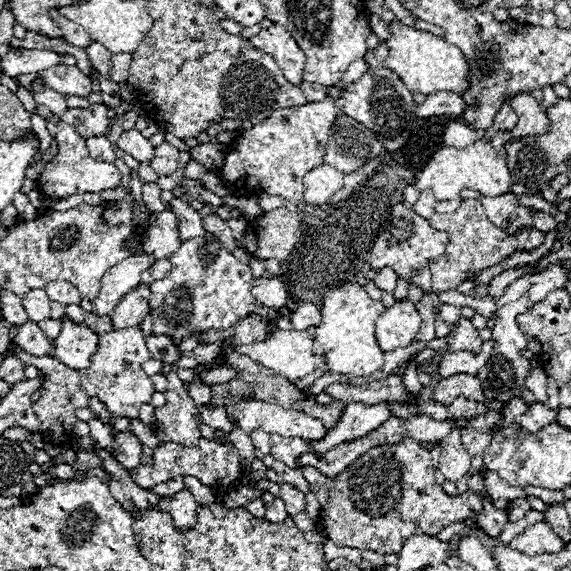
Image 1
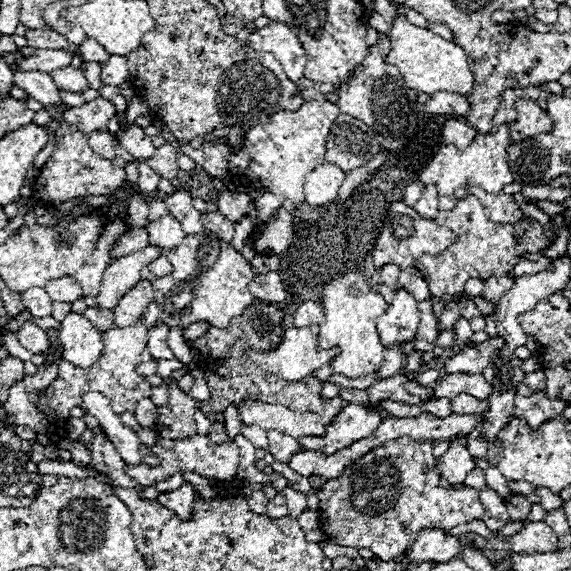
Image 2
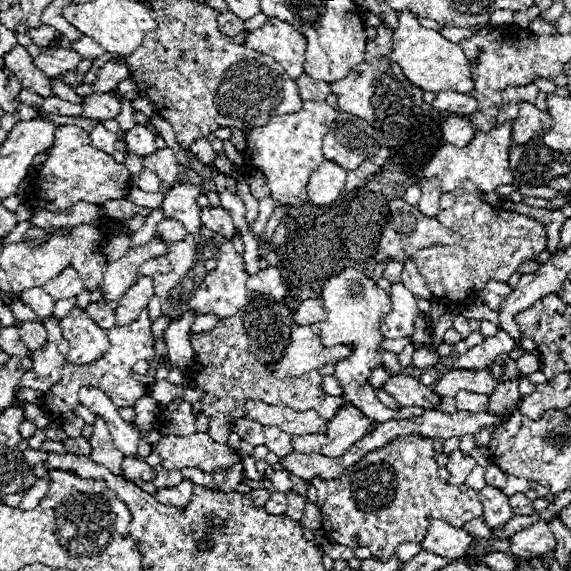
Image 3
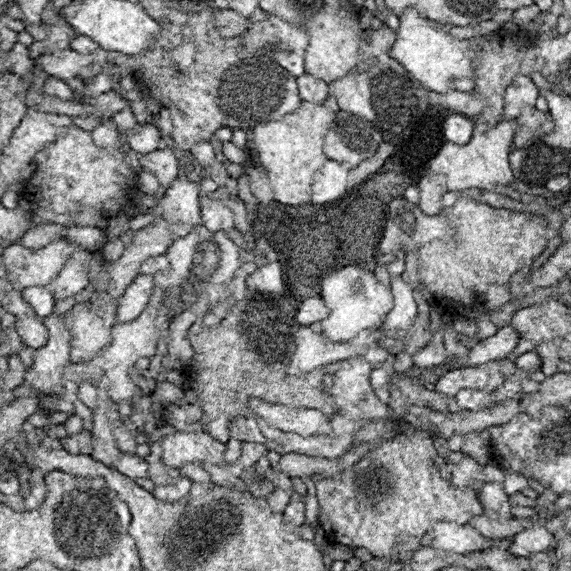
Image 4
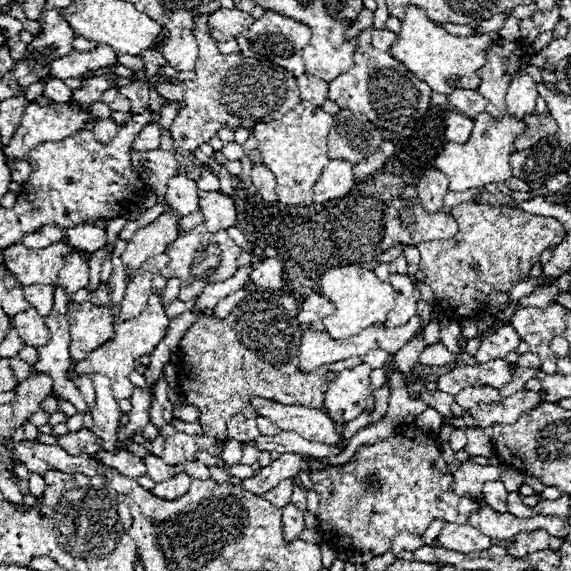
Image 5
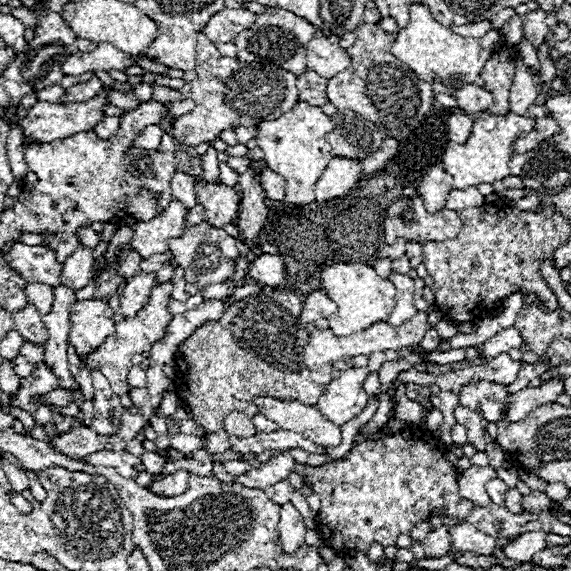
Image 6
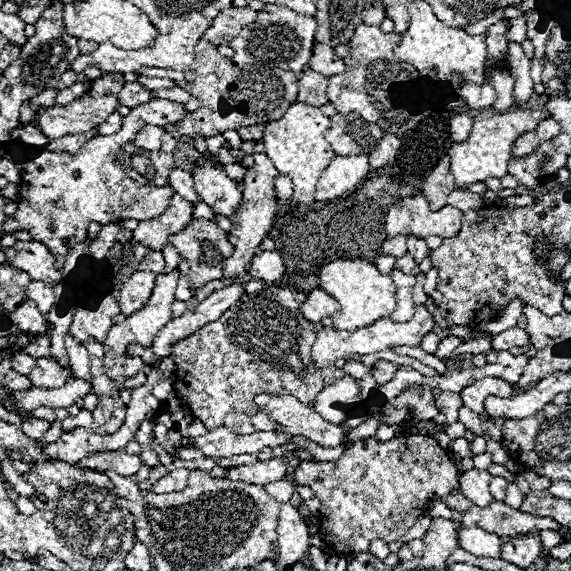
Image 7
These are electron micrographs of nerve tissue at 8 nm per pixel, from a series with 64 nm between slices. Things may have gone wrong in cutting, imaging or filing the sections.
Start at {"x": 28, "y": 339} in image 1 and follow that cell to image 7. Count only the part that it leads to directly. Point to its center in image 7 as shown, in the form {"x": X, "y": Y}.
{"x": 30, "y": 320}

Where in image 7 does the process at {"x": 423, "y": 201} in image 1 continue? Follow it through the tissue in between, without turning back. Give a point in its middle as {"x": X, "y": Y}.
{"x": 439, "y": 184}

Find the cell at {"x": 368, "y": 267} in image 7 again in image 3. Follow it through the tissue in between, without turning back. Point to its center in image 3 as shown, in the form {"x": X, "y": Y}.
{"x": 354, "y": 305}

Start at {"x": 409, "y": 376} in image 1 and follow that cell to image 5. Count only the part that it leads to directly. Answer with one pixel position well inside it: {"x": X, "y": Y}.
{"x": 433, "y": 356}

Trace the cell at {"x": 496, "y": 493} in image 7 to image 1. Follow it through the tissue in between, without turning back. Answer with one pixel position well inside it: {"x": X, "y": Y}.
{"x": 491, "y": 521}

